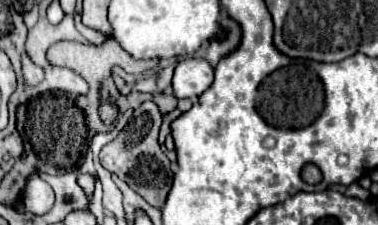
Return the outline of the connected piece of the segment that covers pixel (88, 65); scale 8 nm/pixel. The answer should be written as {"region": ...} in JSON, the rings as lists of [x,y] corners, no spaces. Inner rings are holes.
{"region":[[[108,38],[102,46],[94,46],[94,44],[84,46],[84,44],[78,44],[78,42],[58,42],[58,44],[54,44],[54,46],[48,48],[46,60],[48,60],[48,64],[52,64],[52,66],[70,68],[70,70],[74,70],[76,74],[80,74],[80,76],[90,84],[90,92],[92,92],[92,94],[98,94],[98,88],[100,88],[100,86],[106,86],[112,66],[120,66],[120,68],[124,68],[124,70],[130,72],[130,74],[144,74],[146,70],[158,66],[158,60],[156,60],[156,58],[154,58],[154,60],[136,60],[136,58],[132,58],[114,38]]]}

